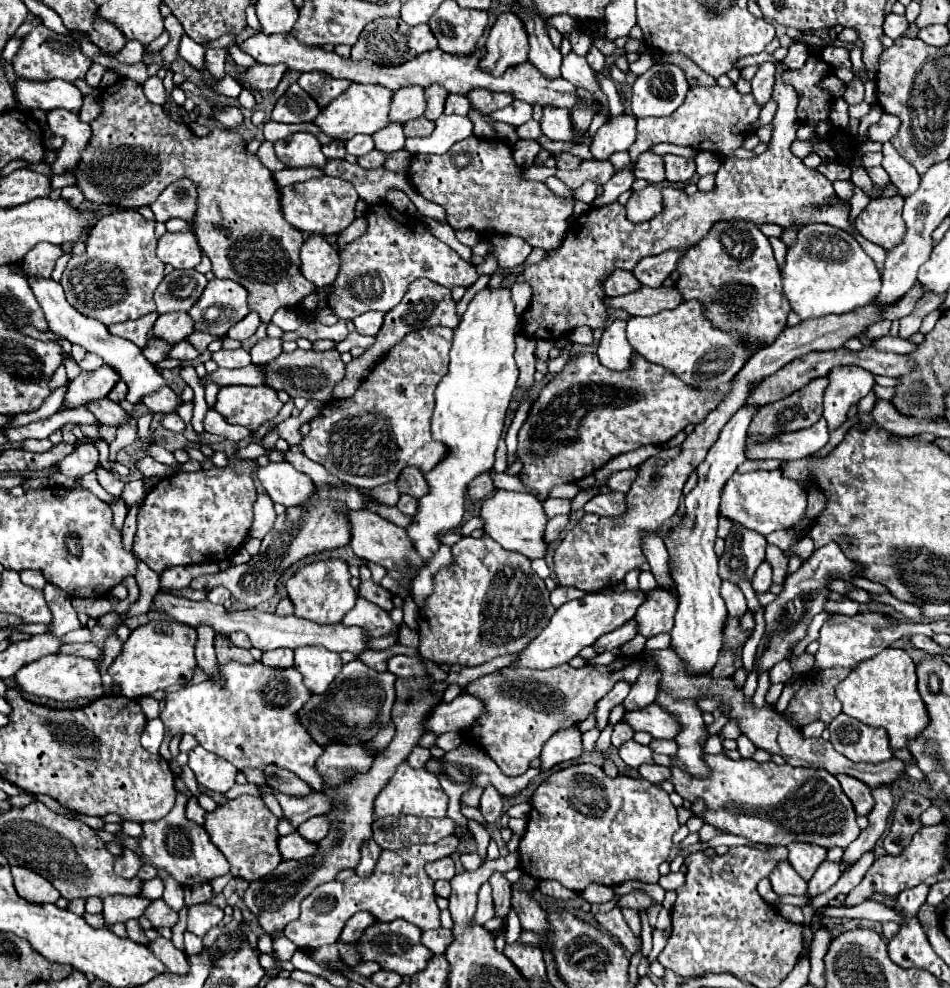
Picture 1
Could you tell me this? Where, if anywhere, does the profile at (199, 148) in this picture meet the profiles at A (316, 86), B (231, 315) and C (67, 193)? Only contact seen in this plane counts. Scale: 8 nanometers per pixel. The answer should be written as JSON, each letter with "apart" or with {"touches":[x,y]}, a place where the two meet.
{"A":"apart","B":{"touches":[239,285]},"C":{"touches":[80,190]}}

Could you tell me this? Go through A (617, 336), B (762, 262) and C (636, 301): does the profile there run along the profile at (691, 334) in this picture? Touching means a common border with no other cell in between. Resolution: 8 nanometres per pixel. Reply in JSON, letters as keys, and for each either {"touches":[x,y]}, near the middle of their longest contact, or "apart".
{"A":{"touches":[627,338]},"B":{"touches":[717,327]},"C":{"touches":[659,312]}}

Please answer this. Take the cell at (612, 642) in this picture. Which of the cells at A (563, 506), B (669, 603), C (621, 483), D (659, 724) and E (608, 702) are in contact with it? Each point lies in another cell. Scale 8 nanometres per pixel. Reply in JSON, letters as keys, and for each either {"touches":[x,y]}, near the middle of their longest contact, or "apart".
{"A":"apart","B":{"touches":[636,624]},"C":"apart","D":"apart","E":"apart"}

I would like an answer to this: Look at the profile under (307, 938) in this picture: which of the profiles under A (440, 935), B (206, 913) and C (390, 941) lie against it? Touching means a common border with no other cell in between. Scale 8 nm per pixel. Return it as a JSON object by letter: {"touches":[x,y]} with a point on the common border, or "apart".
{"A":{"touches":[431,929]},"B":"apart","C":{"touches":[403,919]}}

